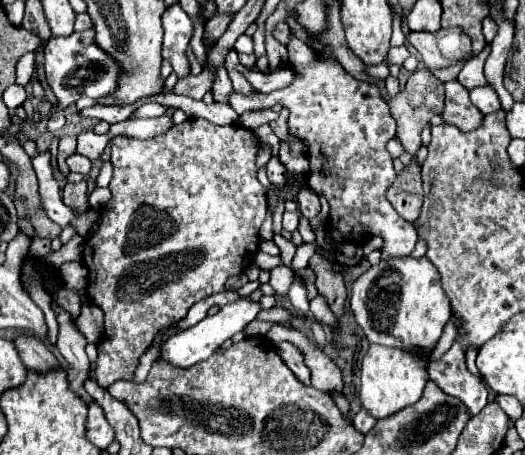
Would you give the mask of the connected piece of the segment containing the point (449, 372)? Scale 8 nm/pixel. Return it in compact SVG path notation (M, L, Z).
M454 342L440 360L428 364L428 380L434 382L444 394L458 398L466 406L470 418L488 404L488 388L480 376L466 368L464 348L460 342Z

